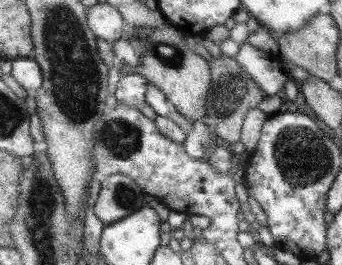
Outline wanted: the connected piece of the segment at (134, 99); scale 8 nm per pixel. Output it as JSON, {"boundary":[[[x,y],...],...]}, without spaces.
{"boundary":[[[139,73],[126,74],[118,81],[115,97],[118,105],[133,106],[143,111],[147,118],[155,120],[158,116],[155,110],[145,100],[148,81],[145,76]]]}

